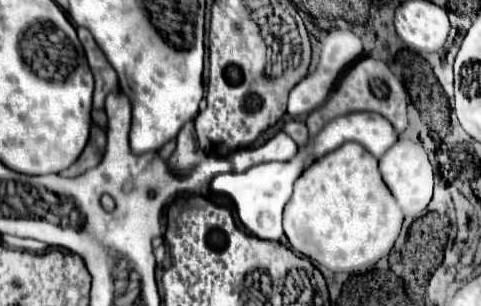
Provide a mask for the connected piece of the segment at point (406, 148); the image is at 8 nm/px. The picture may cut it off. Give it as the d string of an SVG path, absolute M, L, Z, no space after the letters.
M411 140L395 142L395 146L391 146L387 154L383 154L383 158L379 160L379 170L381 170L383 182L395 196L405 216L421 218L427 212L427 204L431 202L431 196L433 196L433 168L431 168L431 162L423 146Z

